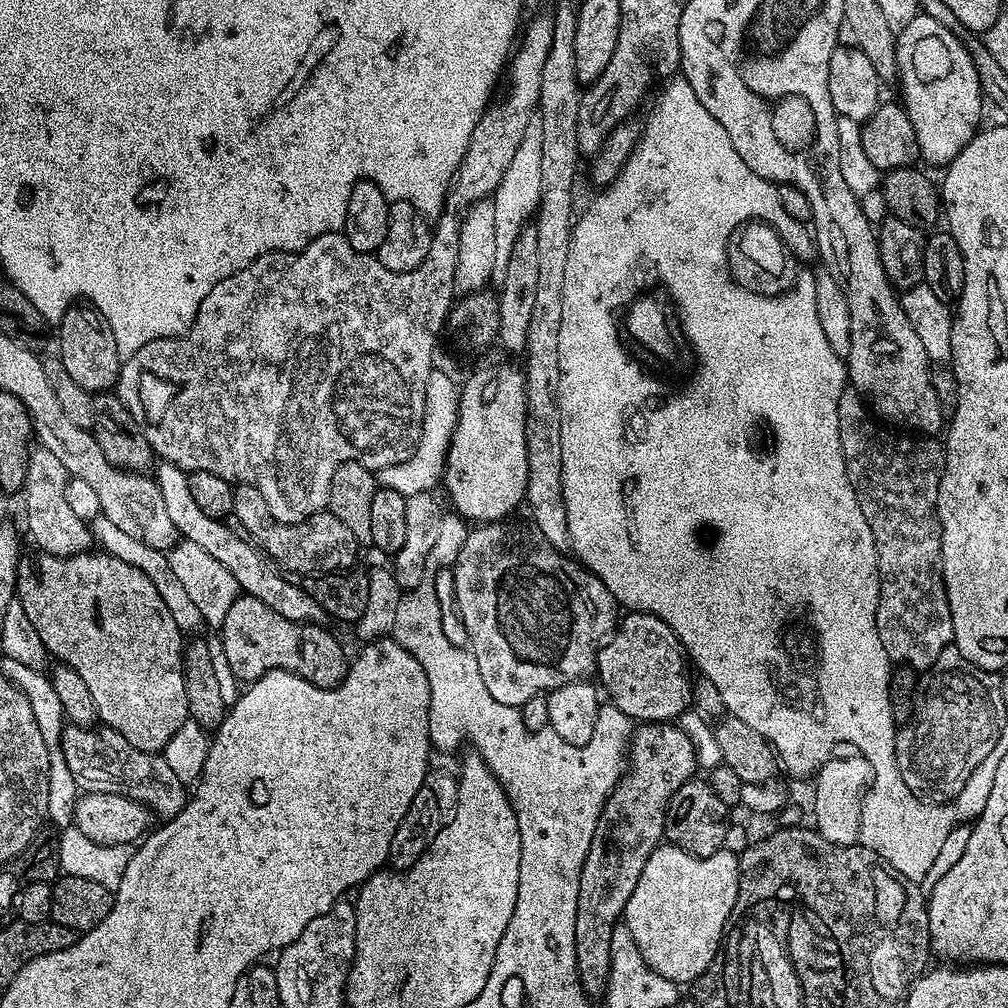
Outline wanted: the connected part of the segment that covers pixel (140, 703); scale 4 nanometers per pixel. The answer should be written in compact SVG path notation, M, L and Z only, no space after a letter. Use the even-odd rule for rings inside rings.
M89 550L79 552L73 556L50 556L47 554L35 554L29 558L21 559L18 570L16 571L16 595L18 608L24 611L24 620L34 630L38 630L38 638L42 638L45 653L56 655L55 659L61 664L69 664L74 670L78 670L82 682L86 682L86 687L90 690L94 698L94 706L99 723L105 728L113 728L130 746L134 746L143 752L163 753L166 742L178 734L181 726L188 721L188 703L186 702L186 682L184 681L184 645L186 643L185 633L181 632L178 622L174 622L174 617L170 614L166 602L162 602L162 597L158 595L158 590L154 590L154 582L142 574L130 562L122 558L114 558L103 550Z

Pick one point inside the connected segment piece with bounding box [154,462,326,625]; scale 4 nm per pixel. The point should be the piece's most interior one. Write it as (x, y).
(257, 576)

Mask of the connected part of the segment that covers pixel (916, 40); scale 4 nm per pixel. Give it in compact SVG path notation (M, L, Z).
M917 14L914 22L910 22L910 26L902 29L896 37L896 57L900 71L898 85L900 84L900 92L904 95L902 106L914 126L920 160L923 163L946 166L972 141L981 127L980 111L983 110L984 104L986 105L986 97L980 87L978 70L974 66L972 56L968 53L965 41L960 41L960 38L957 33L946 30L942 22L934 22L934 18L923 14Z

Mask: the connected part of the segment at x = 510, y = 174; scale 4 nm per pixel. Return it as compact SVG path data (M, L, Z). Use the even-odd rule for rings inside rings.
M529 125L526 134L519 142L514 152L514 161L510 162L509 169L502 176L502 182L497 186L491 197L494 206L494 238L495 258L494 269L491 271L489 283L493 289L499 290L507 279L507 265L514 247L515 239L521 234L522 229L535 217L537 206L540 204L542 188L542 136L539 125Z

